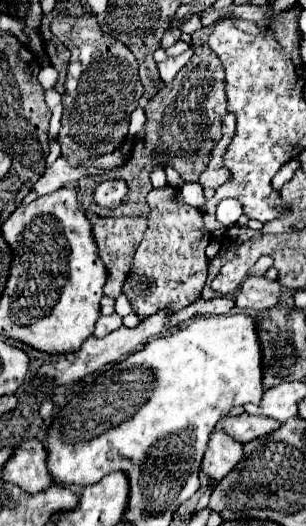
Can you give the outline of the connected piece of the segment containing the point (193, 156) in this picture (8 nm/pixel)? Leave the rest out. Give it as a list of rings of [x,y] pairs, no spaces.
[[[201,27],[199,31],[191,33],[191,45],[195,47],[193,57],[185,63],[185,67],[171,83],[167,83],[155,97],[149,99],[147,107],[143,109],[147,121],[135,137],[129,161],[123,167],[105,173],[107,179],[121,179],[129,187],[129,193],[123,197],[121,205],[105,209],[105,217],[147,217],[145,197],[151,191],[149,173],[155,165],[163,167],[165,163],[171,163],[185,183],[197,181],[199,173],[207,167],[209,153],[221,137],[221,121],[227,113],[225,73],[215,53],[207,45],[211,33],[213,27]]]

